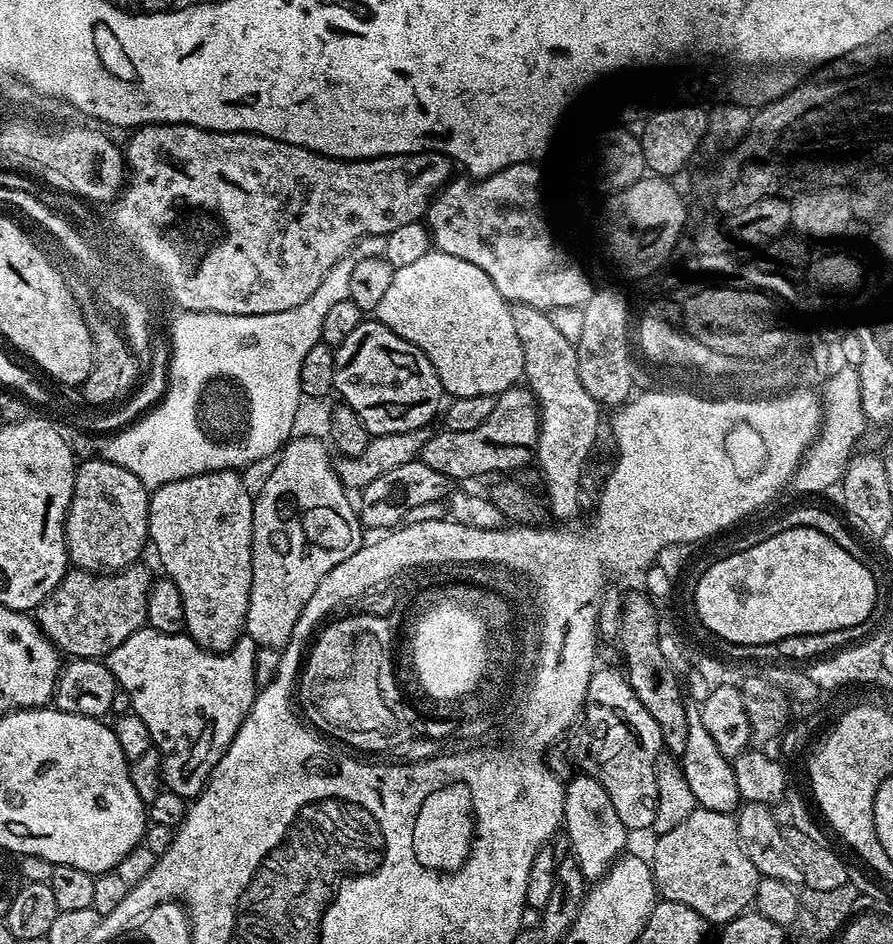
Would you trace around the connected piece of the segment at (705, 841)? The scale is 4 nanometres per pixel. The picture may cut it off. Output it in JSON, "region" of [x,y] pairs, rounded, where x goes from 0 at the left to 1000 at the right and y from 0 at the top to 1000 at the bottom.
{"region":[[[782,854],[773,862],[773,867],[768,867],[768,871],[755,875],[755,879],[738,882],[733,889],[728,914],[730,929],[735,932],[735,944],[742,952],[773,960],[773,964],[781,966],[797,981],[816,979],[824,970],[833,969],[843,961],[852,927],[831,896],[823,863]]]}

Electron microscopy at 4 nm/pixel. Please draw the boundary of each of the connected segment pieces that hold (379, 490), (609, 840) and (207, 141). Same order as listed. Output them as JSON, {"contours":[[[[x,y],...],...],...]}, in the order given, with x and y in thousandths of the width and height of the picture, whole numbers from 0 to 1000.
{"contours":[[[[470,486],[455,489],[455,494],[446,494],[442,498],[432,498],[419,506],[402,522],[401,546],[404,556],[409,560],[426,559],[421,561],[438,561],[449,554],[455,540],[464,540],[464,536],[478,533],[501,531],[508,520],[508,511],[499,502],[490,502],[490,498],[482,498]]],[[[642,821],[632,831],[632,872],[630,880],[636,880],[636,892],[641,896],[639,910],[647,913],[655,933],[673,932],[694,910],[703,894],[704,878],[700,877],[697,867],[692,867],[692,858],[688,858],[688,850],[683,850],[683,841],[674,833],[666,821]]],[[[163,131],[151,137],[144,144],[148,145],[143,148],[143,157],[141,155],[141,174],[146,179],[146,193],[148,189],[148,199],[157,207],[157,226],[155,226],[153,229],[135,227],[134,230],[131,231],[130,237],[133,237],[133,242],[138,243],[138,245],[147,251],[148,255],[151,255],[155,263],[160,264],[161,271],[165,271],[166,275],[170,275],[171,280],[175,280],[180,288],[184,288],[188,301],[191,301],[193,309],[197,311],[197,317],[191,321],[196,323],[198,327],[207,331],[239,331],[240,333],[275,333],[277,335],[283,335],[284,333],[311,333],[316,328],[333,326],[335,322],[343,320],[343,316],[347,316],[347,311],[356,305],[358,296],[362,294],[375,280],[382,279],[382,276],[386,274],[385,270],[389,269],[393,261],[395,263],[395,261],[402,260],[403,253],[408,250],[432,251],[448,239],[454,239],[455,236],[469,234],[471,230],[476,228],[484,209],[487,208],[498,195],[503,194],[504,188],[507,185],[507,183],[505,184],[506,178],[508,179],[507,171],[503,169],[501,165],[496,165],[494,161],[460,161],[454,165],[420,165],[413,169],[375,169],[372,165],[361,165],[357,161],[348,161],[347,158],[339,157],[338,155],[321,153],[320,150],[308,148],[301,144],[290,144],[288,140],[239,140],[235,136],[219,136],[215,131]]]]}

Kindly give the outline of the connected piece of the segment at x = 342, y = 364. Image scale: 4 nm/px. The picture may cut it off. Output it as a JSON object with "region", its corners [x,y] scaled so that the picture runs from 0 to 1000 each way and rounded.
{"region":[[[404,338],[387,362],[374,372],[375,418],[381,418],[380,423],[401,441],[413,463],[478,453],[487,441],[489,444],[495,432],[495,412],[486,388],[459,362],[424,339]]]}

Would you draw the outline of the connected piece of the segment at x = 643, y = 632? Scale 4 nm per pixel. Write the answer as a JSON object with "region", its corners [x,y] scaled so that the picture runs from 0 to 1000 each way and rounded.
{"region":[[[720,626],[702,628],[695,646],[695,665],[692,682],[699,690],[699,703],[703,726],[710,731],[714,744],[723,748],[723,756],[737,765],[737,773],[744,783],[744,792],[753,799],[764,799],[768,794],[770,781],[770,752],[768,733],[764,728],[758,709],[753,708],[745,694],[738,689],[741,673],[735,659],[735,646],[730,642],[730,631]]]}

